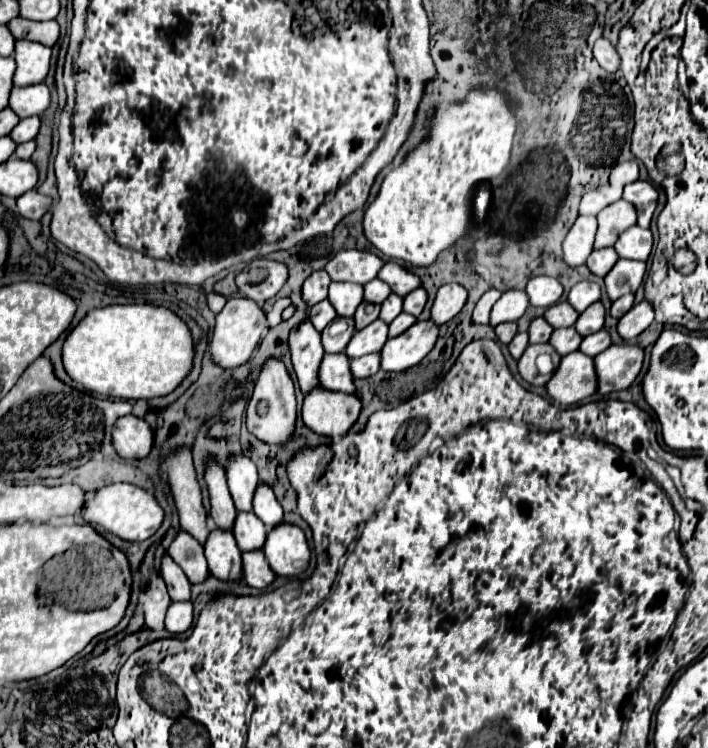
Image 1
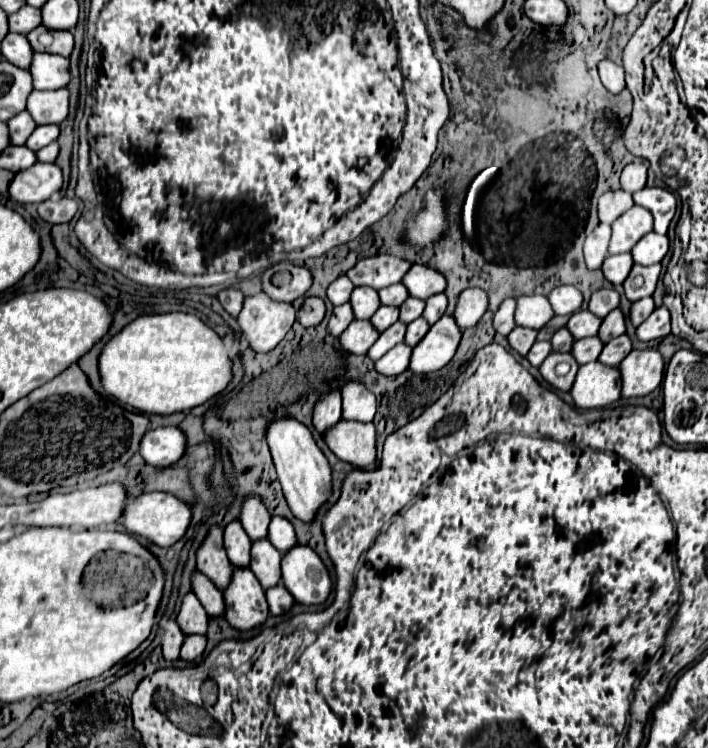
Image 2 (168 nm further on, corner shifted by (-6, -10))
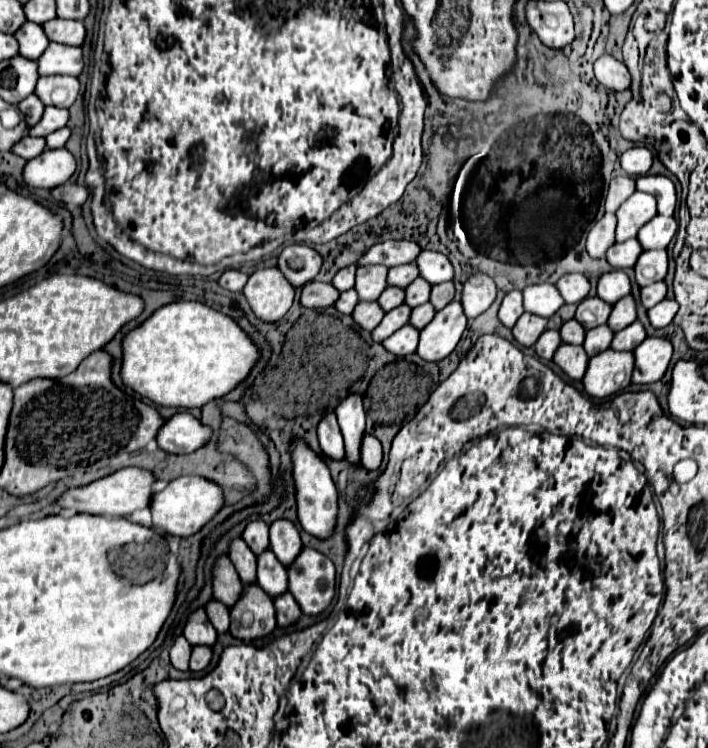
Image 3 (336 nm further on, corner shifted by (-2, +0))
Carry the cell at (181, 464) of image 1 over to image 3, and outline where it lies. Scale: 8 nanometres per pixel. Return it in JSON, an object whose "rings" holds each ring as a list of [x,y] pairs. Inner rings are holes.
{"rings":[[[222,556],[214,568],[214,598],[232,608],[234,602],[238,602],[238,596],[242,596],[242,590],[244,584],[240,582],[234,564],[228,556]]]}

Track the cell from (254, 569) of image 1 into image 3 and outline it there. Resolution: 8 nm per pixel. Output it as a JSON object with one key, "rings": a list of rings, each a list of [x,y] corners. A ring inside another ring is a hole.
{"rings":[[[290,592],[274,598],[274,606],[276,606],[276,618],[278,618],[280,628],[288,628],[288,626],[296,624],[300,614],[302,614],[300,606],[296,604],[296,600]]]}

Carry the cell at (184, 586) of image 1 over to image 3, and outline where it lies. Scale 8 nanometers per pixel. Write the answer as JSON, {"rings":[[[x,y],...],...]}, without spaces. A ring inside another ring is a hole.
{"rings":[[[198,610],[190,616],[186,628],[184,628],[184,638],[192,644],[192,646],[214,646],[218,640],[218,632],[214,630],[214,626],[210,624],[206,612]]]}

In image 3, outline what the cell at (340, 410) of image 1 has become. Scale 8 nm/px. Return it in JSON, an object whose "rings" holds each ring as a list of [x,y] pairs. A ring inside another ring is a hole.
{"rings":[[[366,434],[362,438],[362,466],[366,470],[378,470],[382,464],[382,446],[378,442],[378,438]]]}

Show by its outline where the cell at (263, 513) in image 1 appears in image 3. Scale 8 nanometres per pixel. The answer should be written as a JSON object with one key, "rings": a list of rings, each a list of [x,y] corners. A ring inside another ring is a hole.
{"rings":[[[276,520],[270,526],[270,548],[286,568],[292,566],[294,558],[298,558],[304,546],[296,526],[290,520]]]}

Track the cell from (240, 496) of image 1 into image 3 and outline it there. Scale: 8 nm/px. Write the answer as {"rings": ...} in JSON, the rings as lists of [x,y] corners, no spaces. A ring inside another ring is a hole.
{"rings":[[[262,520],[252,522],[252,524],[244,530],[244,536],[242,536],[242,538],[246,540],[246,544],[250,546],[250,550],[252,550],[256,556],[270,548],[270,540],[268,540],[268,526],[266,526]]]}

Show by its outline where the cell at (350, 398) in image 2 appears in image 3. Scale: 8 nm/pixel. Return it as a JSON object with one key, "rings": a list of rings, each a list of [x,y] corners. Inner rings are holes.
{"rings":[[[358,394],[348,396],[346,400],[340,402],[336,408],[336,418],[340,432],[344,436],[344,450],[346,450],[346,460],[352,466],[360,466],[360,442],[364,438],[364,422],[366,422],[366,412],[362,408],[362,398]]]}

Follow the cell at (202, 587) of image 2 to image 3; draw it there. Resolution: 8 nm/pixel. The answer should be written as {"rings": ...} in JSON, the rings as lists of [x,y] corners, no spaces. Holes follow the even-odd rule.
{"rings":[[[212,600],[206,608],[206,614],[212,622],[212,626],[216,628],[218,634],[228,634],[230,632],[230,610],[218,602],[218,600]]]}

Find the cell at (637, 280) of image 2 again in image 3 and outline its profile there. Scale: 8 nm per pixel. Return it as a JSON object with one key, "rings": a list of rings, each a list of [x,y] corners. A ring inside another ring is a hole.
{"rings":[[[666,250],[642,252],[634,270],[636,270],[636,282],[640,286],[648,286],[650,282],[664,280],[668,272],[668,252]]]}

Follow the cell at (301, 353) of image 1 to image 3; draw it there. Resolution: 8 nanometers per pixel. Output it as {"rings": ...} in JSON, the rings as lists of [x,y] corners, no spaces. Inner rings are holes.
{"rings":[[[330,412],[318,426],[318,440],[322,454],[332,458],[332,460],[342,460],[344,458],[344,440],[340,434],[340,428],[336,424],[334,412]]]}

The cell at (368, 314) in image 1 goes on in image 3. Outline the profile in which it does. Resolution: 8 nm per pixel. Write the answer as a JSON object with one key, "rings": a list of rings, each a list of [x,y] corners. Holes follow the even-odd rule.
{"rings":[[[388,286],[382,294],[380,294],[380,298],[378,298],[378,302],[380,302],[380,306],[382,306],[382,310],[384,312],[390,312],[392,308],[396,308],[396,306],[400,306],[400,304],[404,304],[404,290],[402,288],[396,288],[396,286]]]}

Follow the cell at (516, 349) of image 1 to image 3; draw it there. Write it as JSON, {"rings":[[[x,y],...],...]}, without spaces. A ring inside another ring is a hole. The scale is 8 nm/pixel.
{"rings":[[[546,330],[546,332],[538,338],[538,342],[534,344],[534,350],[536,350],[536,354],[538,354],[540,358],[552,360],[552,356],[554,356],[554,352],[558,350],[560,344],[562,344],[560,332],[558,332],[558,330]]]}

